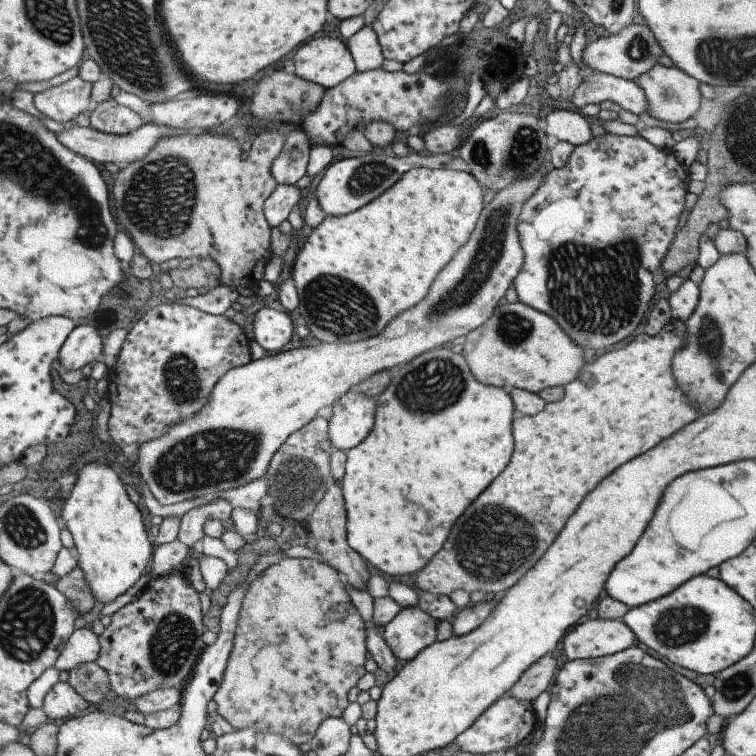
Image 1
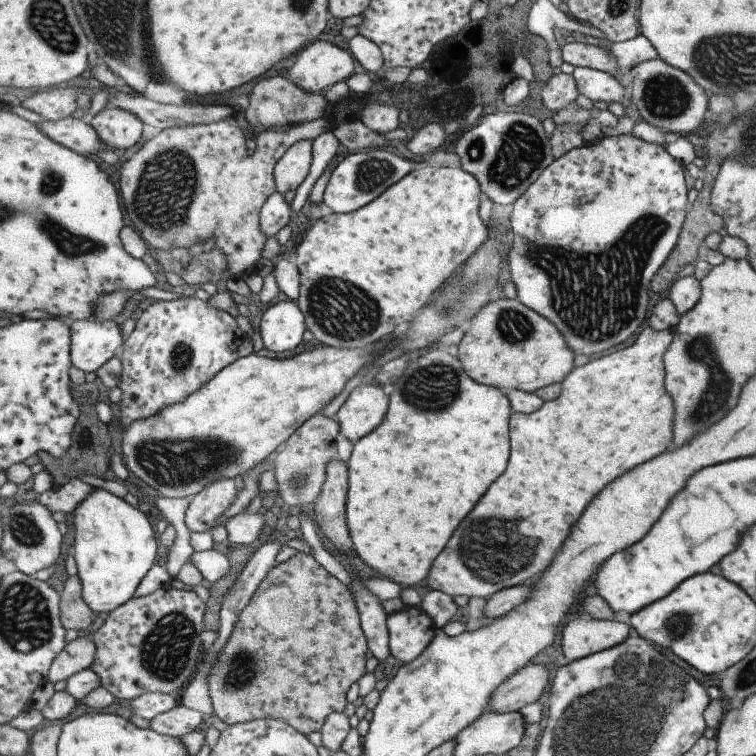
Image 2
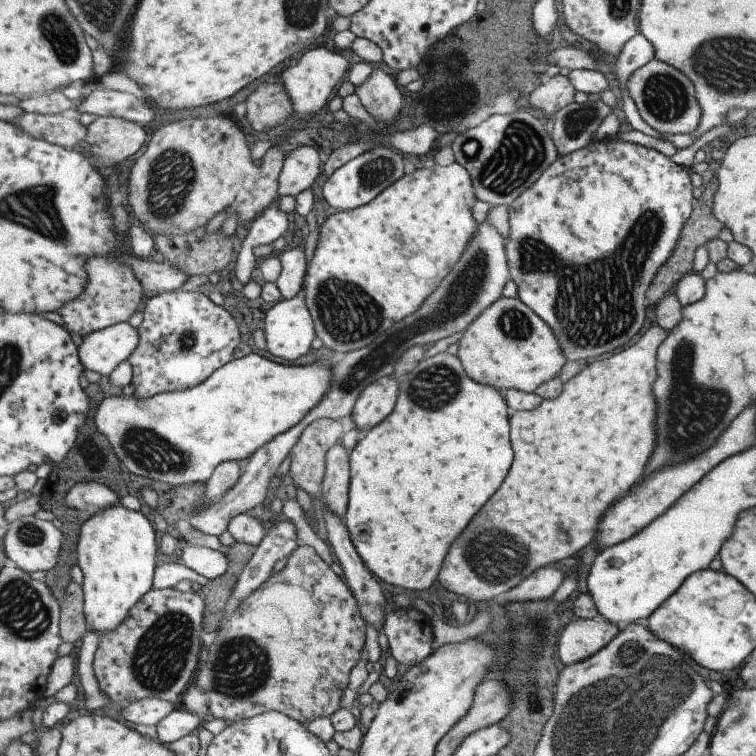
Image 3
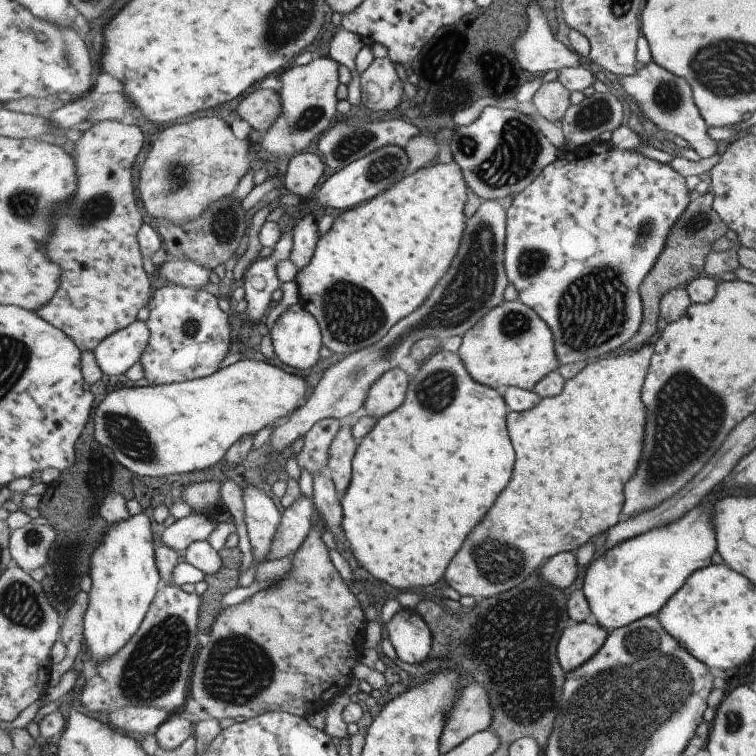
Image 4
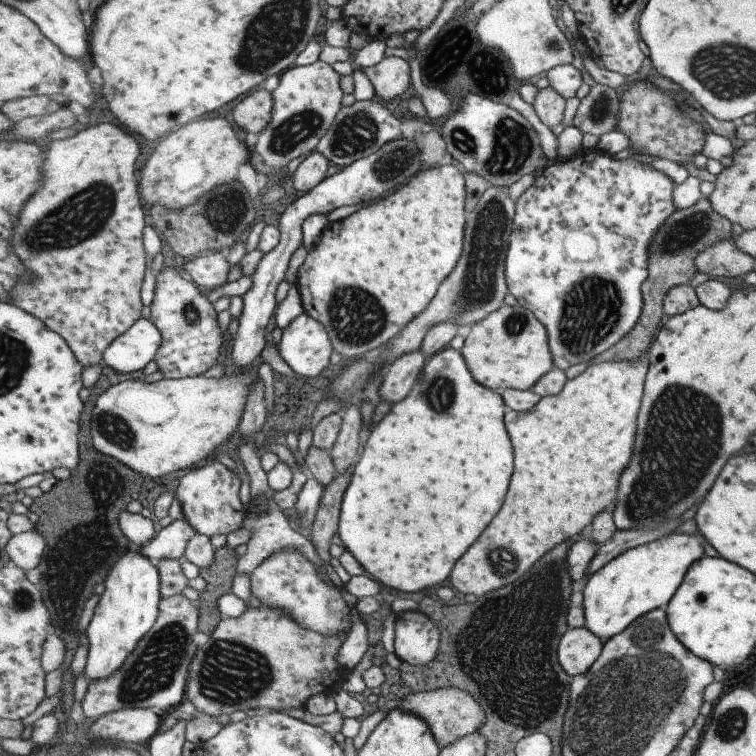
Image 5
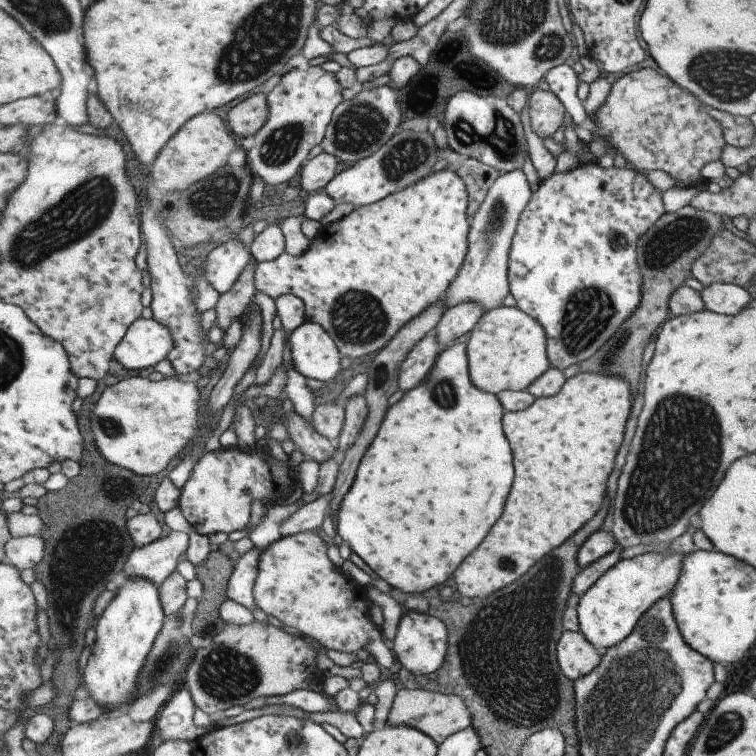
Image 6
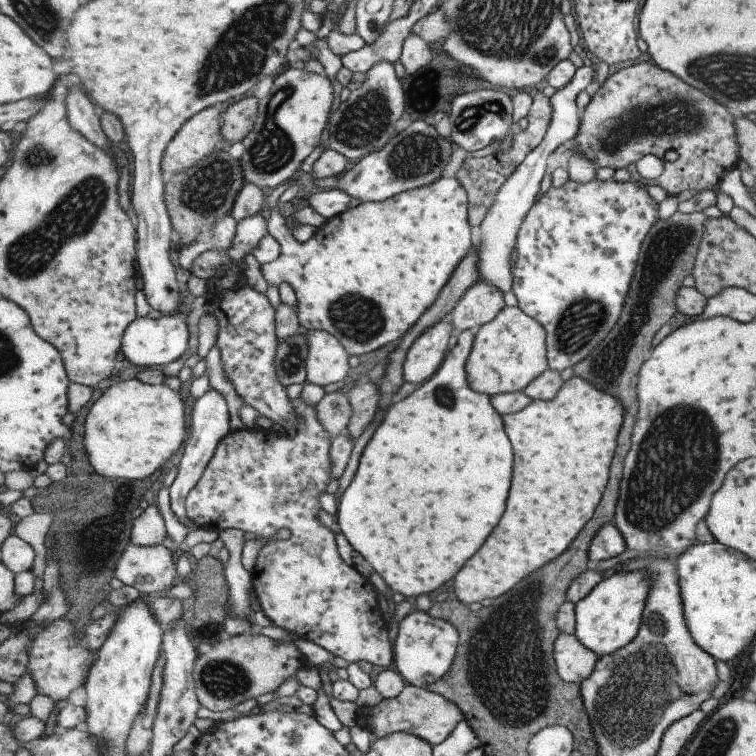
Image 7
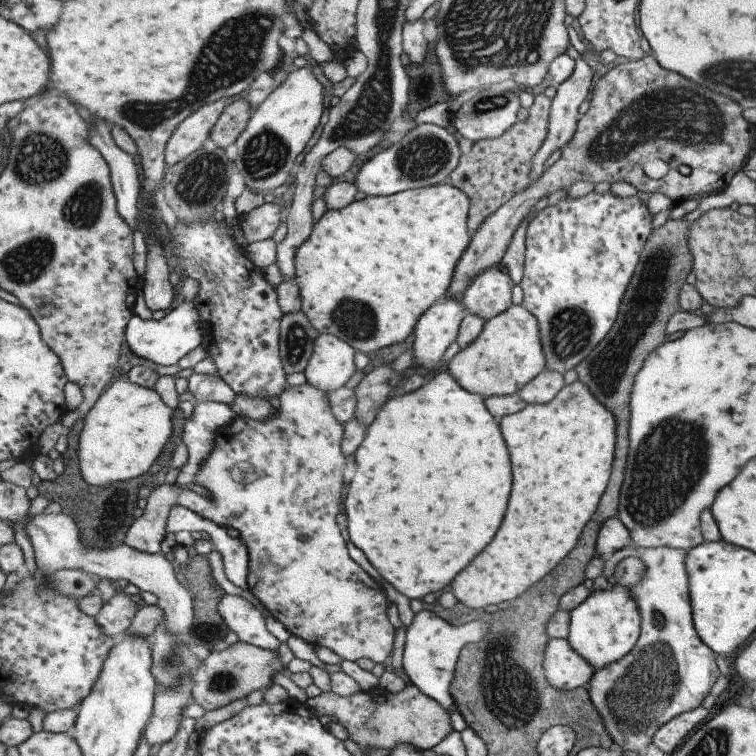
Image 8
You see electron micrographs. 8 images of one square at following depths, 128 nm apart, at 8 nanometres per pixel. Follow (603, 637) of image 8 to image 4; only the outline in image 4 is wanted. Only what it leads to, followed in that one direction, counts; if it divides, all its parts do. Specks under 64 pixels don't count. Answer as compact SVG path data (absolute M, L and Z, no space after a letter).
M716 497L715 500L709 501L701 500L701 502L699 501L698 504L695 504L695 507L691 508L689 512L679 516L679 520L669 522L669 524L665 524L665 526L661 526L661 528L651 528L651 530L647 530L647 532L643 532L643 534L637 534L637 536L633 536L633 538L629 538L629 540L617 544L615 548L607 549L602 556L593 560L584 575L582 589L590 604L594 621L601 624L603 628L607 628L609 632L612 632L618 628L626 627L628 624L631 624L641 617L655 615L675 594L677 594L679 588L683 586L683 583L686 582L692 572L695 572L695 570L699 570L700 568L705 568L705 566L711 563L711 556L716 552L715 532L713 532L713 524L711 524L711 514L713 514L711 508L713 508L713 504L717 502L718 498L721 497Z

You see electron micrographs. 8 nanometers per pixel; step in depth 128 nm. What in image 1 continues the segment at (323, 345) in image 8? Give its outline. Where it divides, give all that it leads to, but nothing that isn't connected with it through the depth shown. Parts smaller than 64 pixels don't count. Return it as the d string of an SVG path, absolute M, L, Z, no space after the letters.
M263 308L254 316L253 340L263 349L280 353L285 350L285 346L293 340L296 334L293 318L287 310L277 310L277 308Z

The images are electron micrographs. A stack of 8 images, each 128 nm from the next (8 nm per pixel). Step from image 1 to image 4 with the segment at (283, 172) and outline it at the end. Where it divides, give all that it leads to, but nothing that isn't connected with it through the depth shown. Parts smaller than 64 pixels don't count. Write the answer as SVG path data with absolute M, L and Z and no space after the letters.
M301 152L289 161L282 184L289 193L293 192L302 199L311 199L323 174L325 164L321 156L315 152Z

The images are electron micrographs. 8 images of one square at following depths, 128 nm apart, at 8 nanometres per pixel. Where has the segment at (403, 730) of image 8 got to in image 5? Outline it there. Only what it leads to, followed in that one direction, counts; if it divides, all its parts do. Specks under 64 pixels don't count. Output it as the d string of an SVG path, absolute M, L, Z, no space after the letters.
M453 687L410 693L402 699L399 708L425 721L441 749L469 734L480 731L486 720L479 702L469 692Z

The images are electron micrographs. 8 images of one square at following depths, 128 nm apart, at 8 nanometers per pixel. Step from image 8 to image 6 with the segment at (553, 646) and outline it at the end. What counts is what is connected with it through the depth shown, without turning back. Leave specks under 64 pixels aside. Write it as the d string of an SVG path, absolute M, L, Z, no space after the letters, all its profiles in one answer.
M565 630L559 639L559 664L563 674L571 680L579 680L594 671L602 660L602 650L581 632Z

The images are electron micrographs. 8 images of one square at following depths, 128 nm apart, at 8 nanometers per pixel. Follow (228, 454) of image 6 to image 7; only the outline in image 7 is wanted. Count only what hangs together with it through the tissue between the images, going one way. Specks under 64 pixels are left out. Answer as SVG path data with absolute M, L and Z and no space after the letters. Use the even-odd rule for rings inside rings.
M301 396L291 402L298 417L295 436L274 429L245 428L232 431L220 443L201 481L186 500L188 518L208 531L219 533L221 530L240 529L263 540L251 571L252 582L261 609L274 625L320 645L349 663L365 660L389 668L395 659L394 641L379 609L379 593L370 579L341 558L335 532L319 519L323 511L319 496L325 493L334 474L331 457L333 437L322 423L317 406L304 401ZM281 528L291 531L290 538L275 538Z

